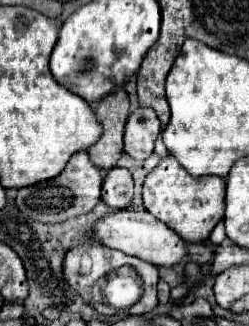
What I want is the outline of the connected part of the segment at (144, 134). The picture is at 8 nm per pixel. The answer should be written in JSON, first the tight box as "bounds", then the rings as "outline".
{"bounds":[124,107,160,159],"outline":[[[138,107],[130,113],[124,129],[124,151],[134,159],[146,159],[154,151],[154,141],[160,133],[160,121],[148,107]]]}

